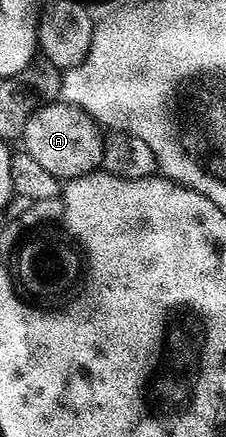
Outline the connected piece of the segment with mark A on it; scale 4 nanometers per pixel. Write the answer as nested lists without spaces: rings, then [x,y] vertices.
[[[57,101],[46,103],[34,112],[26,121],[22,136],[23,150],[40,162],[54,177],[61,181],[76,179],[80,175],[91,175],[100,167],[100,158],[104,148],[102,128],[87,111],[75,103]]]

